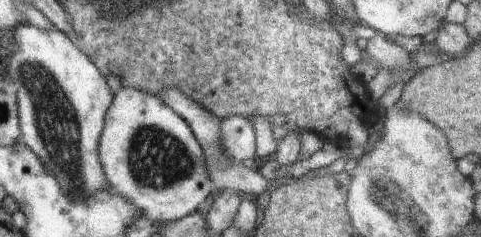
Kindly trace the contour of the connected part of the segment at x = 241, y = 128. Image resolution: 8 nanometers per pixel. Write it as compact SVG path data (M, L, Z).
M239 114L221 120L219 142L223 154L233 162L253 159L256 150L256 135L252 120Z

